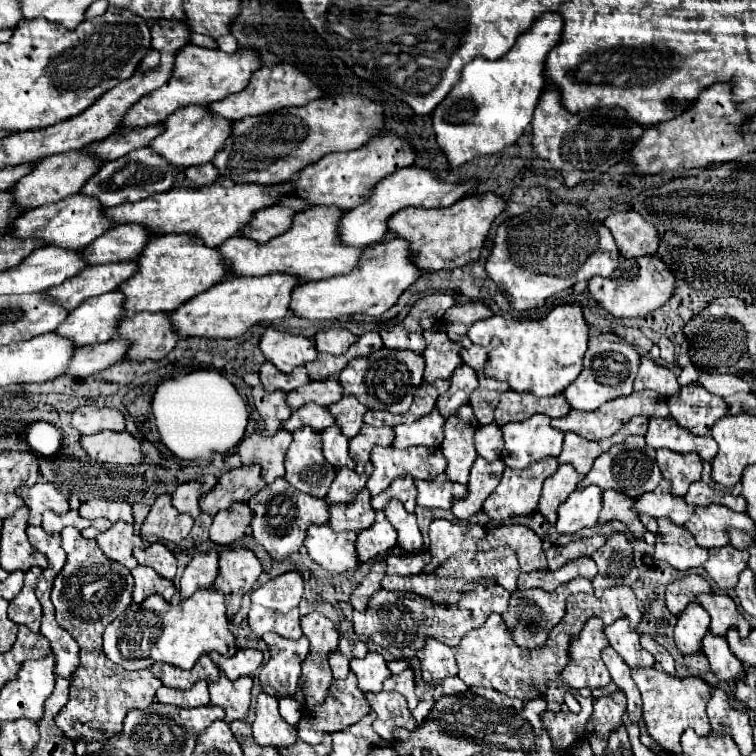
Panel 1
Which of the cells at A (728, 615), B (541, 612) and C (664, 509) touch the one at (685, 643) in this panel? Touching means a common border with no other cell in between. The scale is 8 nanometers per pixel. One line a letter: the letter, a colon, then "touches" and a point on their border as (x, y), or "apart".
A: touches (707, 613)
B: apart
C: apart

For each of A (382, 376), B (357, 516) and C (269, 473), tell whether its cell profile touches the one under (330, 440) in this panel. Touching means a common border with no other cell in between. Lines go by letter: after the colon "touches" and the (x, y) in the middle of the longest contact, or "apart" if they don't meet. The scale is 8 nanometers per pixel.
A: apart
B: apart
C: apart

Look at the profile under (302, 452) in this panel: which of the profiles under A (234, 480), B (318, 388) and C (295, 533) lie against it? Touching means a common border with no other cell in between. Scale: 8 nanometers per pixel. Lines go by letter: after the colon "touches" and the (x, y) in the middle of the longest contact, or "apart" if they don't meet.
A: apart
B: apart
C: touches (300, 490)

